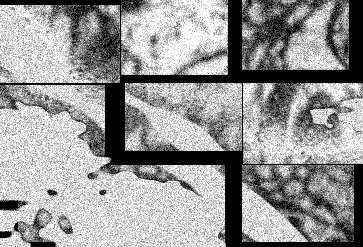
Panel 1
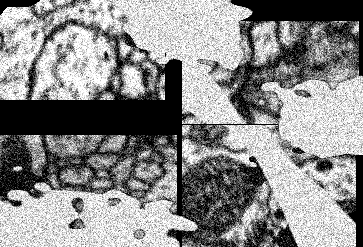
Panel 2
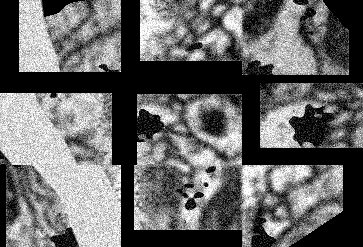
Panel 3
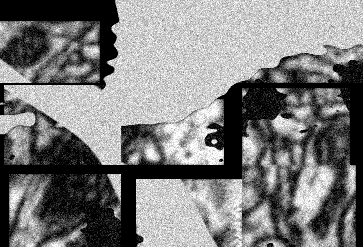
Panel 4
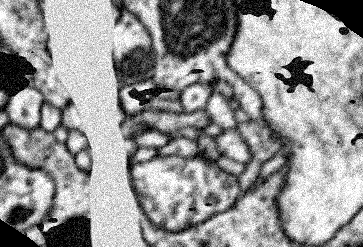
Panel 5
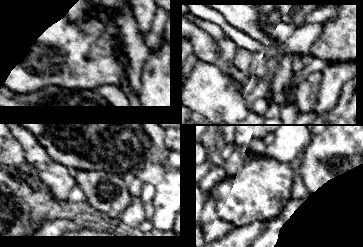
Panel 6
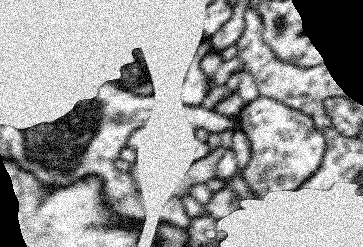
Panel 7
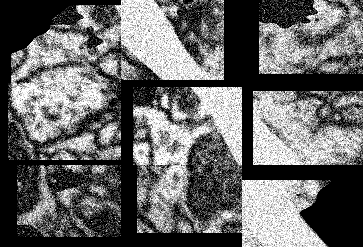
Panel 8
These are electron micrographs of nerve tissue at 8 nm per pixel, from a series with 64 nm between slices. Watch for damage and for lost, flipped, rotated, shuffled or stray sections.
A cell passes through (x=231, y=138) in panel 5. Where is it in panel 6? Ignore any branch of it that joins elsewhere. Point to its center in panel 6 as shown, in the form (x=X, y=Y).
(x=133, y=215)

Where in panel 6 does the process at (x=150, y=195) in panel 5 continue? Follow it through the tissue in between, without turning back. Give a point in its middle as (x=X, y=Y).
(x=247, y=187)

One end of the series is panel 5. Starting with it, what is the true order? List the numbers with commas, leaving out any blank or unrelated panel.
5, 2, 7, 8, 3, 1, 4, 6

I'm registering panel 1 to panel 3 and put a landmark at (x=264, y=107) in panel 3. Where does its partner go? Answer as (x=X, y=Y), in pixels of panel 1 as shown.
(x=248, y=47)

